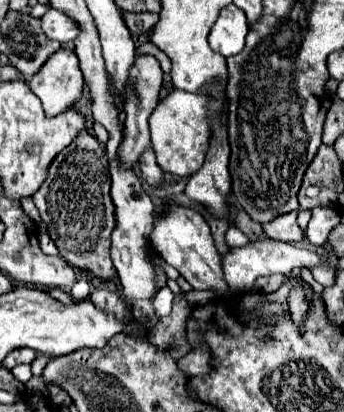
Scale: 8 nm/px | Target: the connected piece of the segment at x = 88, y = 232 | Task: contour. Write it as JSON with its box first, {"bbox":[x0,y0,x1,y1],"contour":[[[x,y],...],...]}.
{"bbox":[33,129,115,279],"contour":[[[83,129],[75,141],[55,157],[47,181],[33,197],[41,219],[49,227],[49,237],[61,251],[61,257],[71,267],[91,271],[101,279],[115,277],[115,269],[109,259],[109,237],[115,227],[115,211],[109,189],[111,175],[105,149],[91,133]]]}

